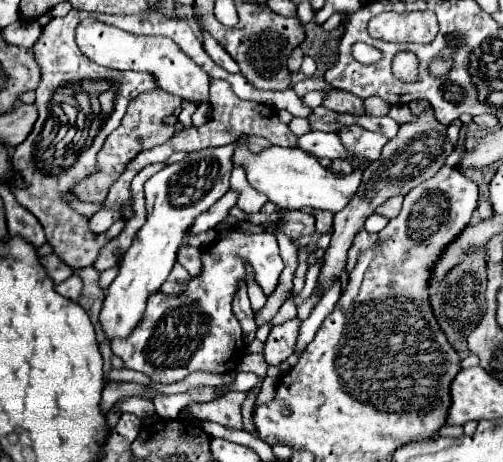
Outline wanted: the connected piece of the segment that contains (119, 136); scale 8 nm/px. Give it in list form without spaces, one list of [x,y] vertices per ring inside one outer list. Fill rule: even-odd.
[[[152,89],[146,91],[142,95],[138,95],[136,99],[130,101],[128,111],[122,119],[122,123],[118,125],[118,129],[106,139],[106,143],[102,145],[100,153],[98,153],[98,161],[96,161],[96,171],[92,175],[88,175],[86,179],[78,181],[72,187],[72,193],[80,199],[80,201],[90,201],[90,203],[102,203],[108,195],[108,189],[112,187],[112,183],[120,177],[120,173],[124,171],[124,167],[144,149],[152,149],[164,141],[168,141],[174,135],[174,127],[166,125],[164,119],[168,115],[174,113],[176,107],[180,107],[182,99],[172,95],[172,93],[164,93],[162,89]]]

